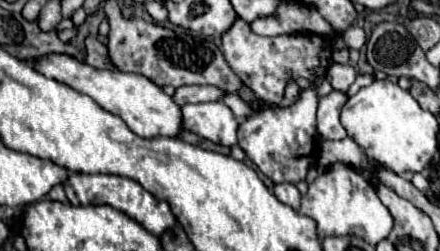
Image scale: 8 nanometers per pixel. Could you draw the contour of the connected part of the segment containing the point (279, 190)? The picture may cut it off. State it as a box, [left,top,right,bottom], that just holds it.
[274,183,302,209]

